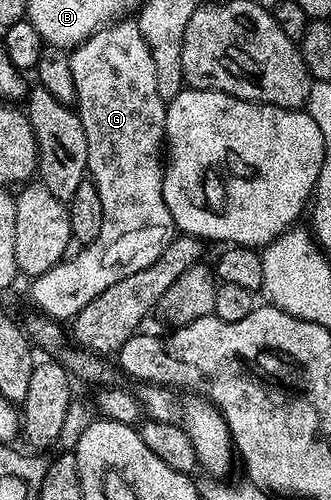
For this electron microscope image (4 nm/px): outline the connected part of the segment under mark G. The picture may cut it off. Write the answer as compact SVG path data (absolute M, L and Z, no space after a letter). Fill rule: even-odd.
M131 18L118 19L101 26L86 42L70 53L73 82L75 83L75 104L85 126L87 143L87 170L101 198L105 210L105 222L101 222L101 234L92 244L83 246L73 262L54 264L48 272L34 277L31 284L31 300L40 308L44 317L52 321L70 322L76 314L101 290L109 290L113 282L145 270L165 250L165 246L176 235L177 229L165 206L163 193L163 170L165 167L165 118L167 105L157 94L157 76L153 74L153 54L141 34L138 23Z

